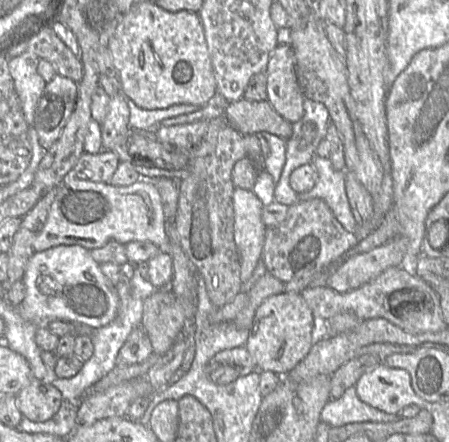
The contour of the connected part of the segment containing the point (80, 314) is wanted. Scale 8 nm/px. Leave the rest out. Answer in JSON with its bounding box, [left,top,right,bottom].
[17,245,119,330]

